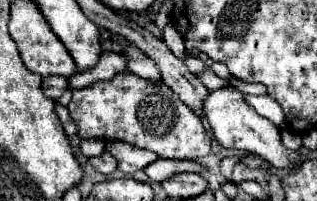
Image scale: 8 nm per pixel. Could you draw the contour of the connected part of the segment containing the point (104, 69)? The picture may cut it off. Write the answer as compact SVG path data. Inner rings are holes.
M115 51L103 53L99 63L95 65L95 69L89 69L87 73L77 73L77 75L69 77L71 89L85 87L85 85L101 81L101 79L113 79L117 73L123 73L123 71L127 71L127 59L123 53L115 53Z

